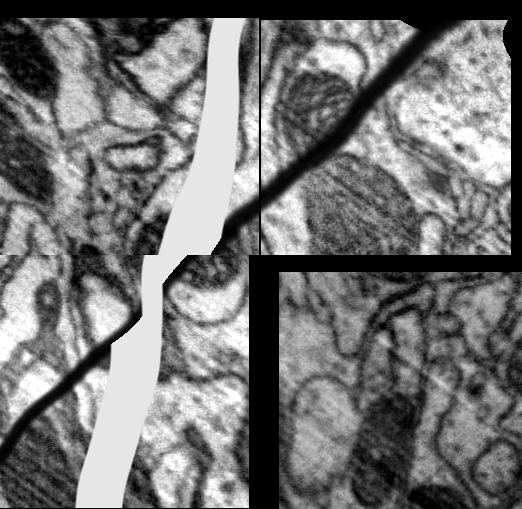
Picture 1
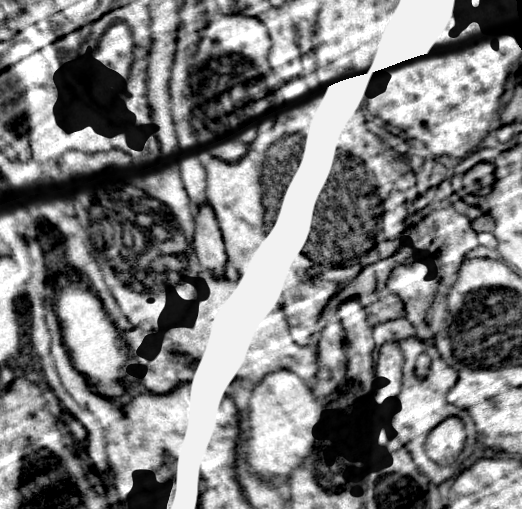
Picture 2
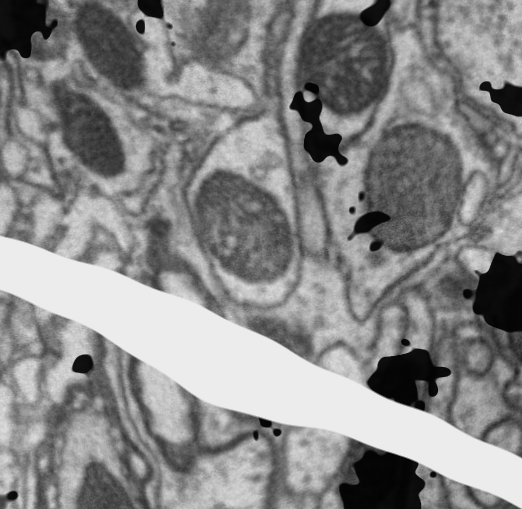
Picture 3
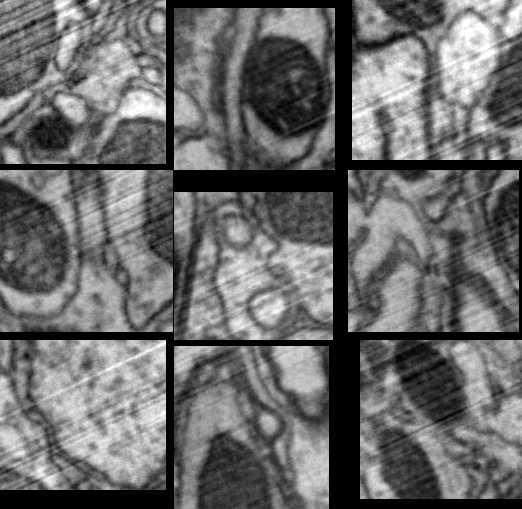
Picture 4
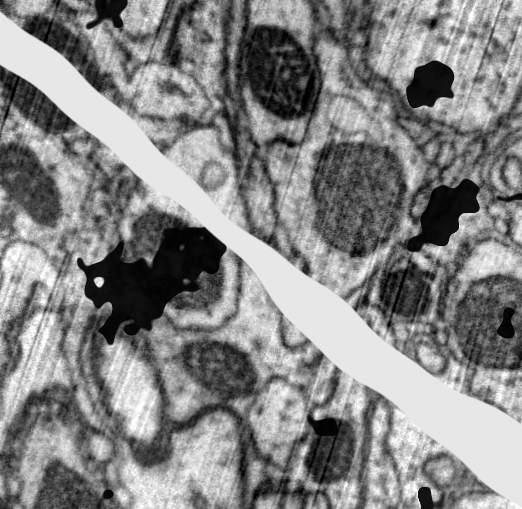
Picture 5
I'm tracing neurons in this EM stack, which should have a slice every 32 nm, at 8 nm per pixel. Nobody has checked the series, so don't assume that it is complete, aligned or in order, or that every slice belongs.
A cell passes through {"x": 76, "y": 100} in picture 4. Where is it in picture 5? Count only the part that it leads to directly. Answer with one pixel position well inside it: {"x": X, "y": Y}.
{"x": 428, "y": 266}

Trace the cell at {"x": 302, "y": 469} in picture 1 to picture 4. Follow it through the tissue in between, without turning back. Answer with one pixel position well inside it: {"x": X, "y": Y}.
{"x": 468, "y": 57}

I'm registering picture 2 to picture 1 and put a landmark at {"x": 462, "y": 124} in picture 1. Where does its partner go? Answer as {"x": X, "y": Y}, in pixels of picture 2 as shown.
{"x": 430, "y": 99}

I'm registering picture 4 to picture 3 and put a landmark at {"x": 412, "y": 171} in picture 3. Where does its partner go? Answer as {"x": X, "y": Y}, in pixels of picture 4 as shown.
{"x": 8, "y": 17}

